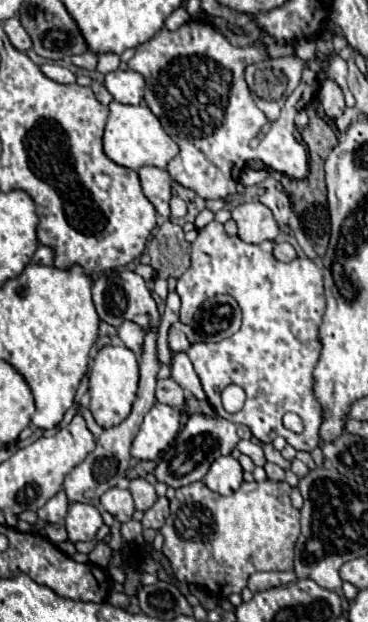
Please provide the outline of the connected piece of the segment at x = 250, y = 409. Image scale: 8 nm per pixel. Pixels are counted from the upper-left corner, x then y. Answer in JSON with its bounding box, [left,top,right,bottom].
[177,221,325,451]

